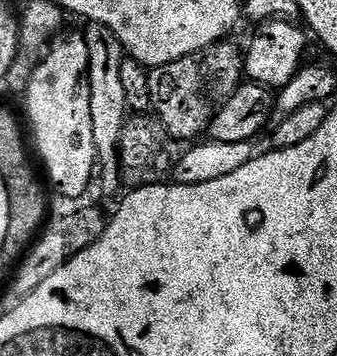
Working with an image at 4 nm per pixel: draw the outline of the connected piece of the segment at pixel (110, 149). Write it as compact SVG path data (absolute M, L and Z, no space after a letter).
M94 23L86 26L83 38L89 47L89 111L93 115L93 143L98 160L113 162L119 156L119 141L129 121L124 86L121 84L121 67L125 58L122 43L109 31L109 27Z

